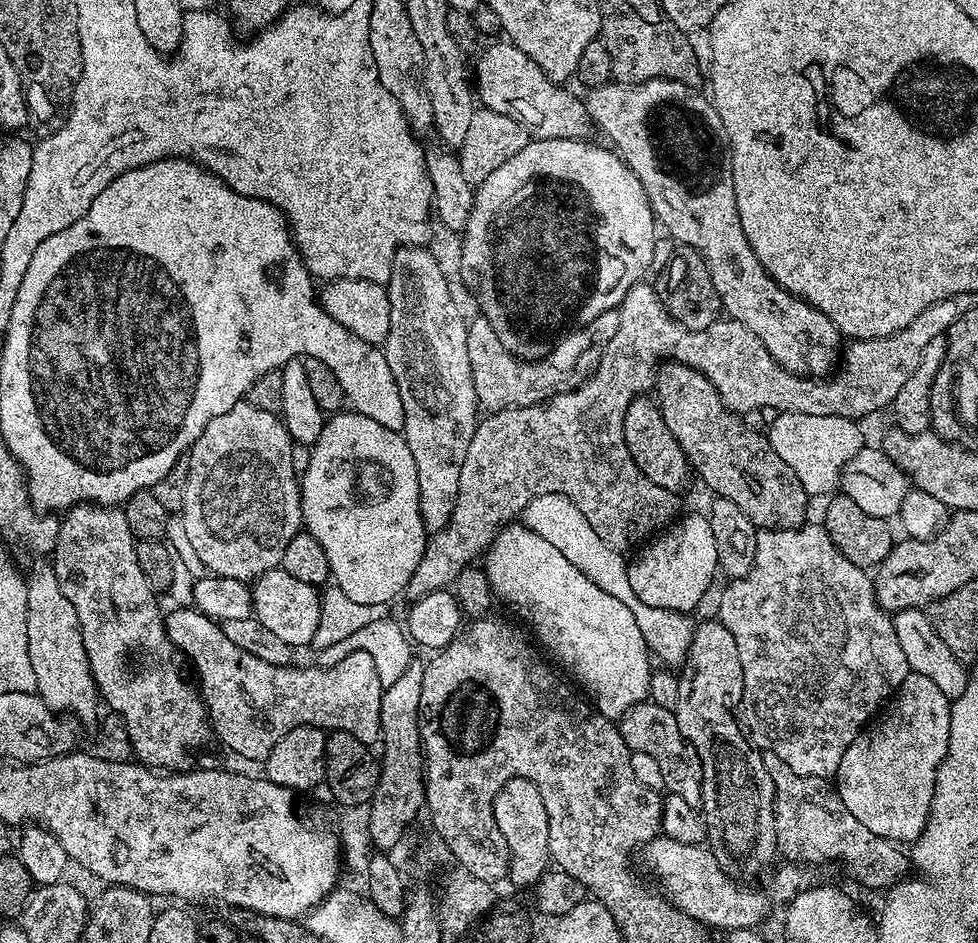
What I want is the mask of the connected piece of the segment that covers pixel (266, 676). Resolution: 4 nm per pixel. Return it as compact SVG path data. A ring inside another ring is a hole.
M195 606L187 607L176 608L172 613L169 611L164 617L164 628L173 646L187 657L191 667L192 664L196 667L195 679L198 681L198 691L204 700L204 707L208 710L211 731L215 739L217 736L234 755L244 760L262 762L270 750L274 750L274 742L298 726L314 726L354 734L358 742L369 746L381 739L379 715L385 687L378 678L378 670L370 654L355 652L342 658L342 662L334 662L334 666L329 668L296 668L292 664L262 662L262 658L242 650L242 646L234 646L234 642L226 638L223 627L217 621L202 614Z

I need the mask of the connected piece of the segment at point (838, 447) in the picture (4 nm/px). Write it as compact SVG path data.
M782 412L775 419L766 428L770 446L774 446L778 458L782 458L782 462L786 462L790 470L794 470L798 482L802 482L809 497L827 497L835 493L841 483L846 462L850 462L850 458L854 458L854 454L858 454L865 447L866 440L860 433L861 425L855 420L837 416L797 412Z

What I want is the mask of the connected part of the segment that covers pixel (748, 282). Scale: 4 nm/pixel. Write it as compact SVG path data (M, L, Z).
M651 80L645 84L609 82L597 88L587 89L586 103L588 105L588 117L592 120L593 125L595 125L599 131L601 128L601 130L608 135L609 141L607 140L607 143L615 149L620 159L627 164L628 169L636 175L638 182L642 182L642 186L648 195L650 206L652 207L652 215L656 217L657 221L659 221L663 227L664 224L668 227L665 228L667 235L671 236L673 241L679 242L683 247L693 248L694 251L704 259L706 276L712 279L712 288L716 291L716 296L720 299L721 306L728 311L725 312L727 319L737 320L739 324L746 326L746 330L750 330L750 334L754 334L758 338L758 342L762 342L762 346L766 346L766 350L770 350L772 357L774 357L774 359L786 370L797 372L797 374L802 377L823 377L829 370L837 367L838 353L842 348L842 337L840 332L834 326L834 322L830 322L830 318L826 318L826 314L819 312L813 304L808 304L805 300L800 300L797 296L792 296L785 290L785 288L764 269L762 262L758 262L758 258L754 254L750 242L746 242L746 234L742 234L742 218L738 218L738 202L734 198L734 178L732 177L729 161L726 159L726 140L722 135L724 130L722 118L718 118L716 106L712 103L711 99L709 99L707 95L700 95L704 94L701 94L697 89L688 88L685 84L677 80Z

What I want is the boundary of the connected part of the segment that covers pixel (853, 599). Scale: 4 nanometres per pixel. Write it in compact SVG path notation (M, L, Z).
M812 523L786 530L757 531L754 566L750 574L725 586L718 619L730 630L734 646L738 646L738 658L742 658L744 693L740 708L749 741L761 753L778 754L794 774L832 778L840 768L842 754L846 754L860 732L852 724L848 706L820 702L814 698L814 688L808 680L897 680L902 683L910 669L894 635L892 616L876 600L873 577L841 554L838 546L830 542L823 523Z

